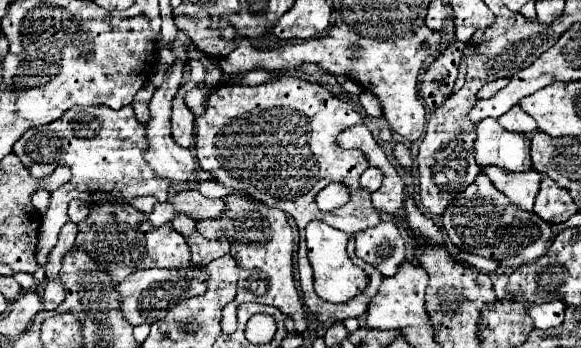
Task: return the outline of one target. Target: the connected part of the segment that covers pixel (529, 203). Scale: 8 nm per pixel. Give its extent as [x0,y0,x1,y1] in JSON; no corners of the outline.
[485,167,541,211]

